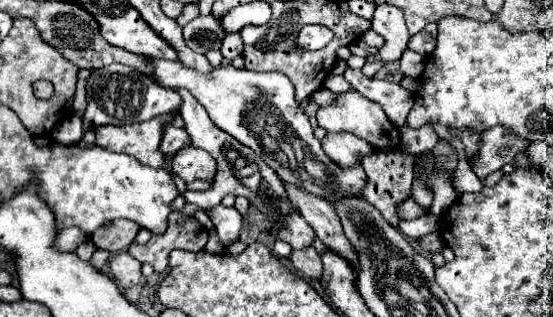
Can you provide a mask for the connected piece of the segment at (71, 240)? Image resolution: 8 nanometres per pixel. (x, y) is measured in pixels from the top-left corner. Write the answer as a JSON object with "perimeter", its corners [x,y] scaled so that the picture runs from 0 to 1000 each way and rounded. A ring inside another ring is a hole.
{"perimeter":[[[121,719],[121,726],[114,726],[114,732],[99,751],[99,776],[103,776],[110,795],[114,795],[114,789],[136,795],[146,763],[154,763],[154,744],[150,744],[150,732],[146,732],[143,719]]]}

